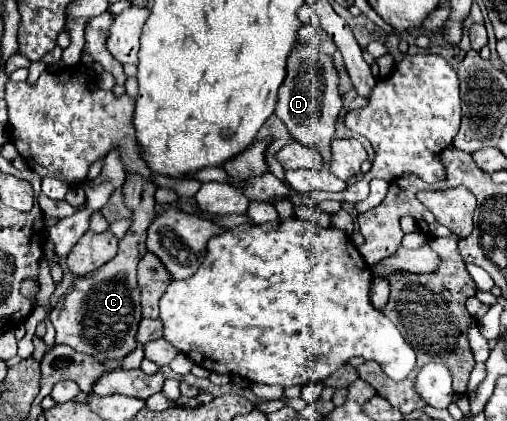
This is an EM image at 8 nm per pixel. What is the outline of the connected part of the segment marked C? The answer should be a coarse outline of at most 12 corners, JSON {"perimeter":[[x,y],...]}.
{"perimeter":[[128,173],[132,227],[50,315],[56,343],[98,359],[136,347],[156,183]]}

